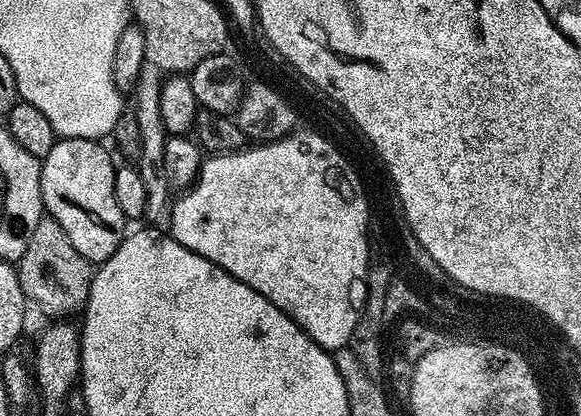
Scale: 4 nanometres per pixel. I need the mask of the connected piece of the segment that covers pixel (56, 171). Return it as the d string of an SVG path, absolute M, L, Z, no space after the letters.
M62 136L41 159L45 213L57 220L68 240L72 240L72 248L76 248L76 252L80 252L80 256L92 264L104 263L112 252L116 252L127 229L125 226L128 226L128 219L120 212L120 204L116 204L116 162L110 159L109 152L102 144L93 138Z

